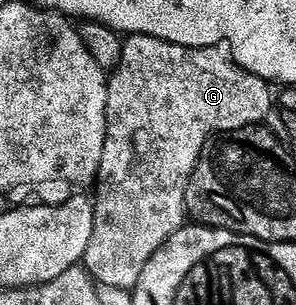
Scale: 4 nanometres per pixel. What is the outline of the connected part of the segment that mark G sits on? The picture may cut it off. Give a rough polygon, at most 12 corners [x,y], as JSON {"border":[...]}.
{"border":[[127,36],[108,75],[94,233],[135,289],[186,185],[274,91],[220,47]]}

